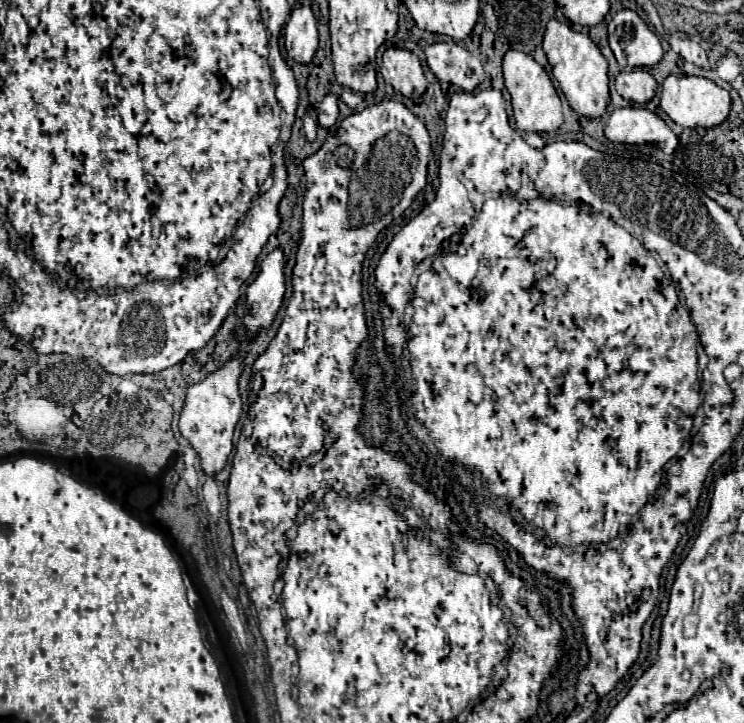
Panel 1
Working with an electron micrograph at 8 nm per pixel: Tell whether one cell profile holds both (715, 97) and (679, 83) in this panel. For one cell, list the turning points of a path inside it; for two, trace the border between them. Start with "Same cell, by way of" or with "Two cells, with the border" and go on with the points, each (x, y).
Same cell, by way of (697, 94)

